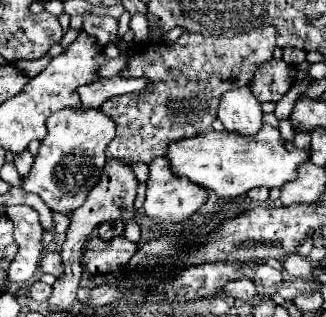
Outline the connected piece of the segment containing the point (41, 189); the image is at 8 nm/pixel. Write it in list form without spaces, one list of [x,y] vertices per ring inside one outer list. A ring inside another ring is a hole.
[[[63,108],[47,120],[47,136],[41,142],[39,154],[33,162],[29,176],[23,180],[25,192],[35,192],[43,202],[61,214],[79,208],[89,192],[101,178],[105,166],[105,148],[115,136],[115,124],[99,108],[71,110]]]

